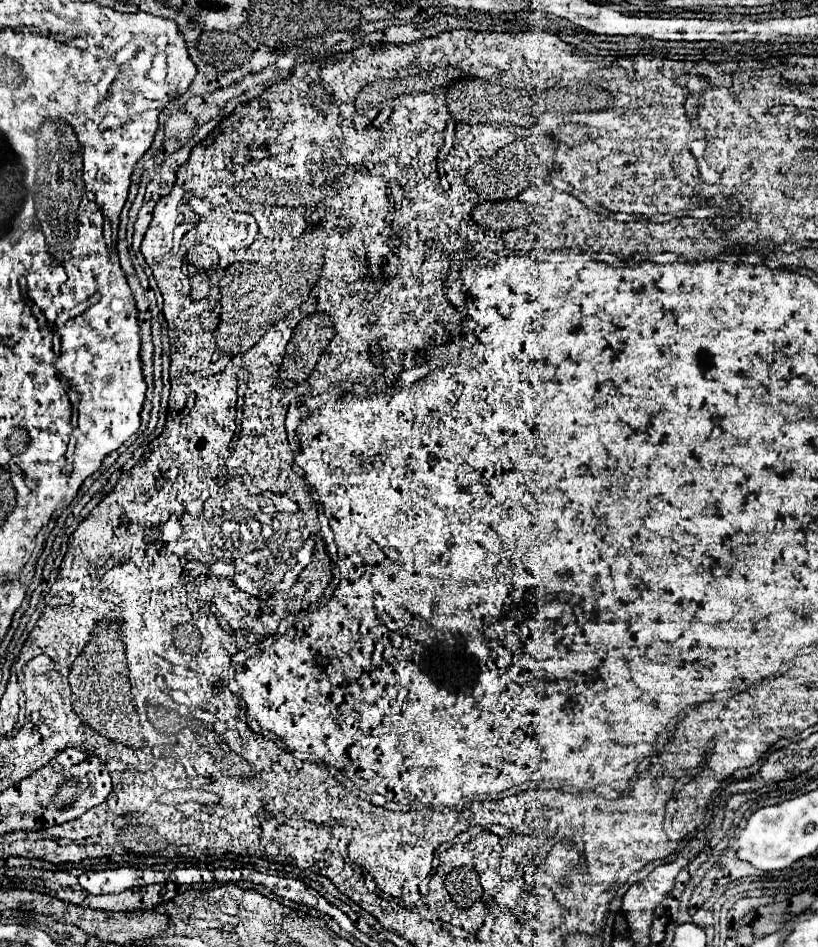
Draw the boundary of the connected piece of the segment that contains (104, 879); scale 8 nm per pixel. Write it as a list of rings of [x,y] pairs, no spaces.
[[[119,867],[109,871],[85,871],[79,877],[79,885],[91,895],[119,893],[131,885],[141,885],[141,871],[133,867]]]

